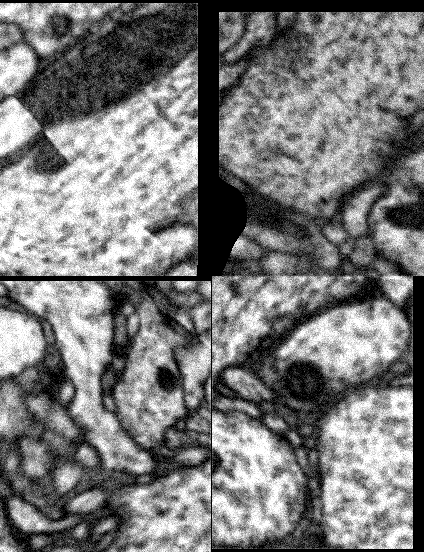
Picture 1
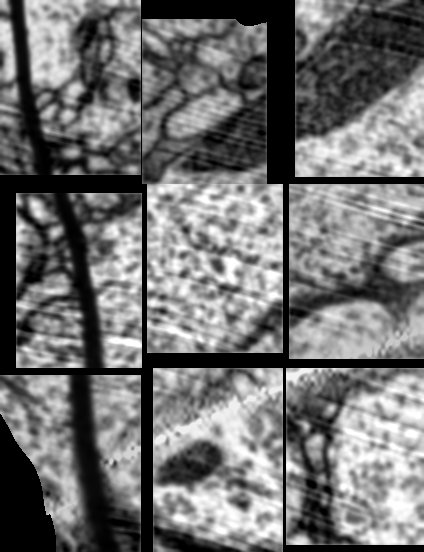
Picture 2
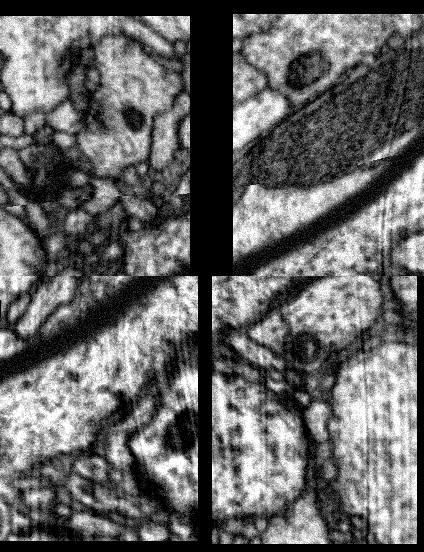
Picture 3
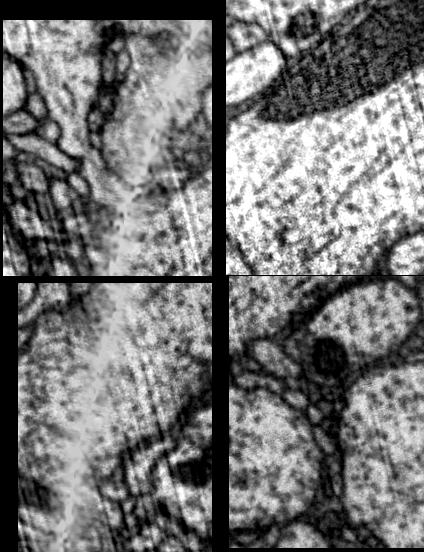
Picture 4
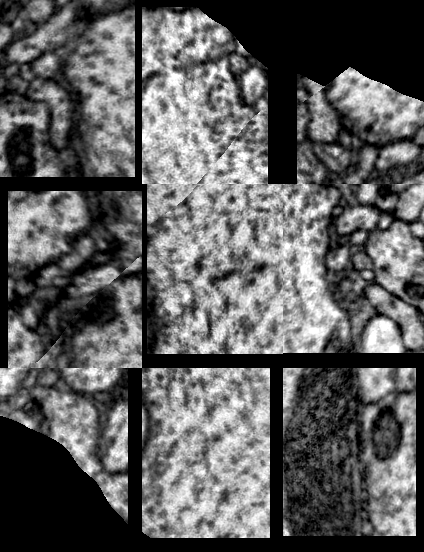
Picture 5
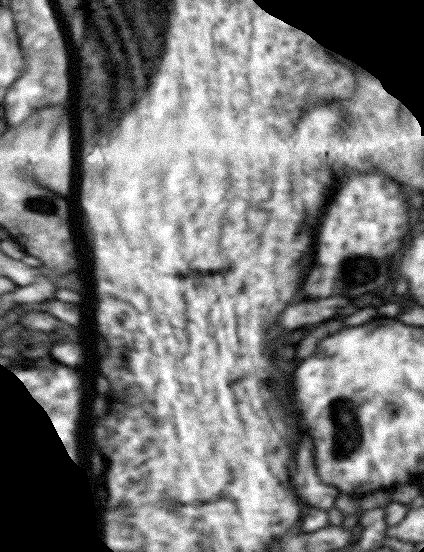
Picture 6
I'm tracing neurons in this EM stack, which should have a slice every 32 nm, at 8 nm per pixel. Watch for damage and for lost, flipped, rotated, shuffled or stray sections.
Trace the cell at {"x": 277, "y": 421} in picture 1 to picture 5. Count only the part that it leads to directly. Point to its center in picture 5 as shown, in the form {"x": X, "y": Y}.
{"x": 44, "y": 276}

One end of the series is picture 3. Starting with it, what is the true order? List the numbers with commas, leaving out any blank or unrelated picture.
3, 2, 5, 6, 4, 1

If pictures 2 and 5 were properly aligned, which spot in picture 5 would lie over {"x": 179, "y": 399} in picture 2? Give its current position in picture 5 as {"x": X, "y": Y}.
{"x": 116, "y": 215}

